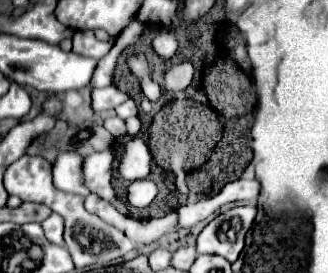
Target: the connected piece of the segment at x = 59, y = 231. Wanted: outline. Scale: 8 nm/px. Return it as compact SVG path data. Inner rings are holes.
M49 216L45 222L41 222L41 228L45 230L45 238L53 244L63 244L63 220L59 216Z

